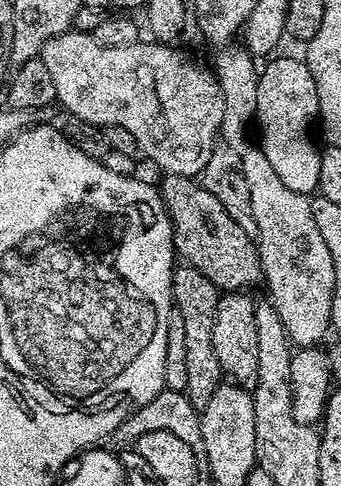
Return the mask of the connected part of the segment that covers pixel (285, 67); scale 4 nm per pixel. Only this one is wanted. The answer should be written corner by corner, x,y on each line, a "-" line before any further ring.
280,55
270,58
266,62
270,63
266,67
262,66
259,71
255,116
256,126
261,126
259,146
263,149
267,161
271,161
279,181
283,181
287,189
295,189
295,193
309,197
317,191
319,185
321,160
321,151
309,136
309,130
312,127
314,130
319,119
315,77
311,77
311,69
304,58
292,59
289,55

